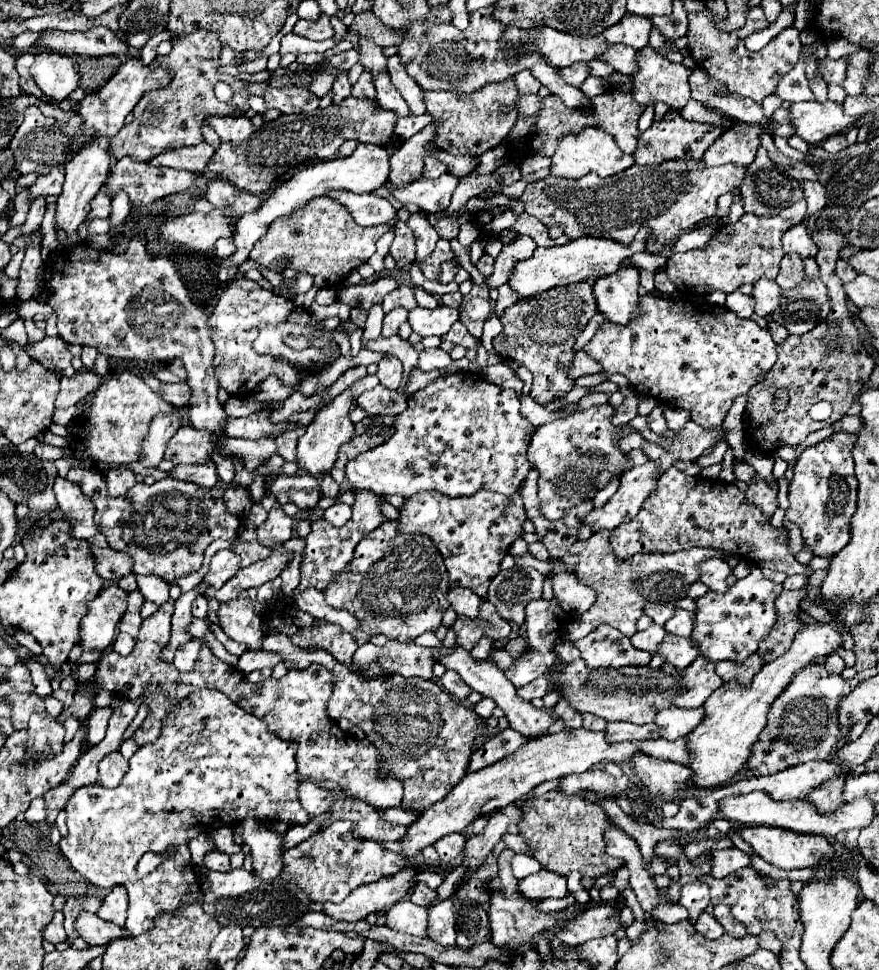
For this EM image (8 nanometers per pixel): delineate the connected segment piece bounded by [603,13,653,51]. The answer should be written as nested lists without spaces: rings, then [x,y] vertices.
[[[627,13],[617,25],[605,29],[603,35],[609,43],[625,43],[639,51],[649,43],[651,27],[651,19],[641,19]]]

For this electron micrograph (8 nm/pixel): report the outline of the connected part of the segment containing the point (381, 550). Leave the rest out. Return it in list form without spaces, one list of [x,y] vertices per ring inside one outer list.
[[[385,521],[365,539],[361,539],[345,571],[341,571],[341,575],[337,575],[337,579],[333,579],[333,583],[329,583],[329,587],[323,591],[325,601],[331,607],[357,615],[361,627],[357,631],[343,631],[333,623],[317,623],[313,627],[299,627],[297,633],[291,635],[291,641],[305,651],[323,649],[349,669],[361,671],[367,679],[383,677],[387,671],[377,663],[371,663],[367,669],[353,667],[353,653],[363,643],[369,643],[373,635],[385,635],[397,641],[413,641],[425,631],[437,631],[443,613],[449,609],[445,599],[447,591],[449,575],[433,541],[425,535],[401,535],[397,533],[397,523]]]

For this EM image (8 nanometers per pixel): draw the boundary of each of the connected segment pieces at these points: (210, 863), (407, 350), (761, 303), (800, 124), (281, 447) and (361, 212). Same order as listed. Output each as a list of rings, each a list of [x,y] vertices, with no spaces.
[[[213,851],[213,853],[207,853],[205,855],[205,867],[213,869],[213,871],[229,871],[229,855],[225,853],[219,853],[219,851]]]
[[[395,335],[395,337],[379,337],[376,341],[369,341],[365,347],[367,347],[369,351],[395,355],[395,357],[403,363],[402,380],[398,388],[398,391],[403,393],[410,372],[413,367],[417,365],[417,351],[411,347],[411,343],[409,343],[409,341],[403,341],[401,337]]]
[[[759,279],[753,285],[751,297],[755,299],[755,315],[769,315],[781,301],[781,287],[775,281]]]
[[[833,101],[793,103],[791,117],[797,135],[809,145],[819,145],[831,135],[845,133],[849,127],[853,127],[859,121],[859,117],[847,115],[843,111],[843,105]]]
[[[297,427],[285,435],[277,437],[277,455],[281,455],[285,461],[295,461],[295,449],[297,449],[297,439],[303,435],[303,427]]]
[[[327,191],[325,197],[331,197],[343,207],[347,207],[351,217],[363,227],[375,227],[381,223],[389,223],[397,215],[397,209],[387,199],[373,197],[371,193],[355,195],[349,191]]]

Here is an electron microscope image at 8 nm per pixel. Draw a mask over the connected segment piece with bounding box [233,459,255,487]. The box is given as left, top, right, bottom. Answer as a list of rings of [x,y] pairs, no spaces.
[[[233,459],[233,463],[235,463],[235,469],[237,469],[235,483],[237,483],[237,485],[241,485],[241,487],[247,487],[247,485],[253,481],[255,471],[247,471],[247,469],[243,469],[243,465],[241,465],[237,459]]]

